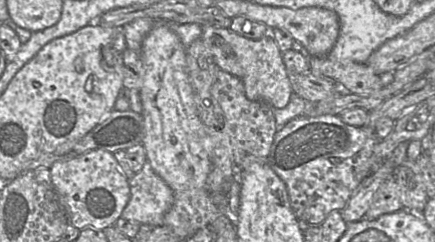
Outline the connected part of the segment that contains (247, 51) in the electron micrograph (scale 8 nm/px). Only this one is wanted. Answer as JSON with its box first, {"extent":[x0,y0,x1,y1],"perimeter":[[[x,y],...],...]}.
{"extent":[202,26,293,109],"perimeter":[[[202,26],[202,39],[210,50],[219,69],[238,77],[244,84],[246,97],[266,104],[272,109],[284,108],[292,97],[293,89],[283,62],[283,52],[271,36],[259,40],[243,37],[231,29]]]}

